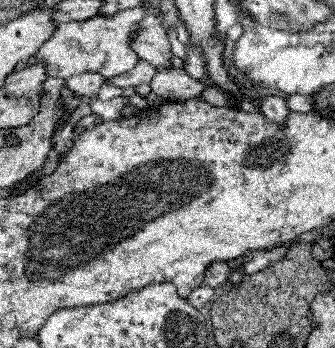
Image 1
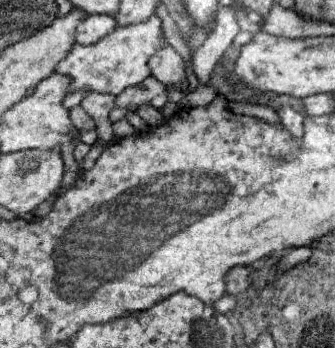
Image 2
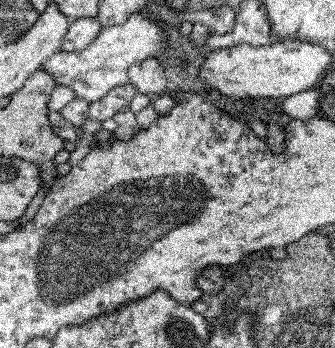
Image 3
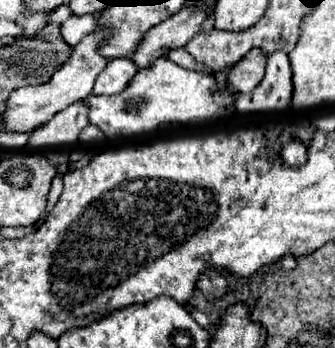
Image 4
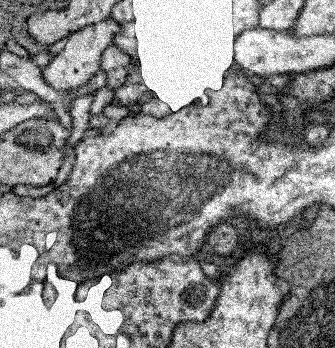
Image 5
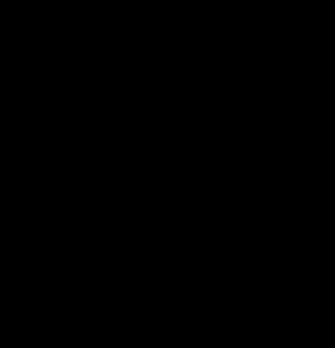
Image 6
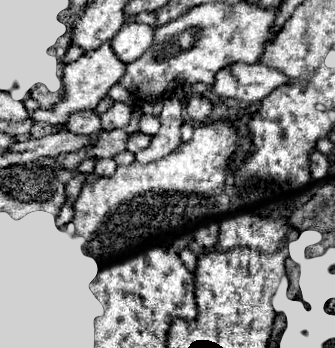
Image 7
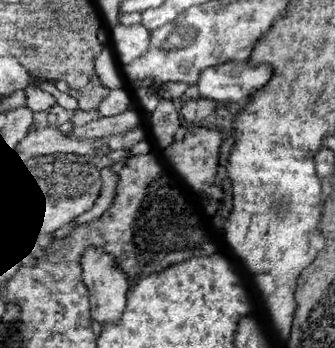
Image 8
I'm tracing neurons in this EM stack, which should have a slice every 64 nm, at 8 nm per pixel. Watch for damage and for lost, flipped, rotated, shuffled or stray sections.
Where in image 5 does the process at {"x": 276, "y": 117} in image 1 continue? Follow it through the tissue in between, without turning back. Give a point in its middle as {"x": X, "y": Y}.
{"x": 315, "y": 135}

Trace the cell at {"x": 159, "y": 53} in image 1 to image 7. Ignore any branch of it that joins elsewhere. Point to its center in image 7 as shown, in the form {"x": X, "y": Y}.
{"x": 201, "y": 108}

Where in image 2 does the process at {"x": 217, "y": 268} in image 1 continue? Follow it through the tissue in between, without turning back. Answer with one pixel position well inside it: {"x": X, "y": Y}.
{"x": 238, "y": 279}

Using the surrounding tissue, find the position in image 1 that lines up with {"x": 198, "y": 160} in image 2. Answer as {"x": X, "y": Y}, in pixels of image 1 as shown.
{"x": 182, "y": 149}

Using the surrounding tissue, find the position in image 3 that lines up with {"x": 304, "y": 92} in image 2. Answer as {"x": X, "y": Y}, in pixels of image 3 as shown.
{"x": 280, "y": 95}

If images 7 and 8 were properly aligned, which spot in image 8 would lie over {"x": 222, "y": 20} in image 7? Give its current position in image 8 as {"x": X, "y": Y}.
{"x": 208, "y": 19}

